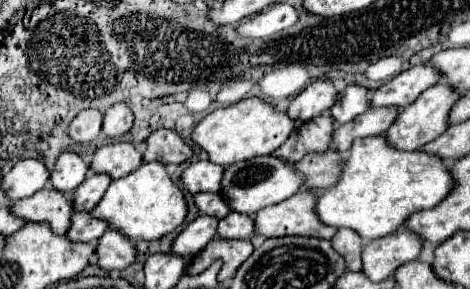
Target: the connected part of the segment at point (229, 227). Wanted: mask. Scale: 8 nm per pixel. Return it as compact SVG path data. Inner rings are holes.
M231 212L223 220L219 220L217 236L251 240L255 236L255 222L251 222L251 216L247 216L247 214Z

